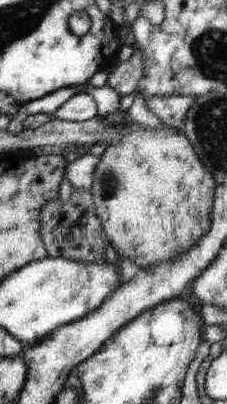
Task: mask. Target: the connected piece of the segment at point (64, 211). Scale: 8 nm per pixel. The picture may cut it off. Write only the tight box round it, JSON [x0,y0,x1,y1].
[40,190,106,262]

